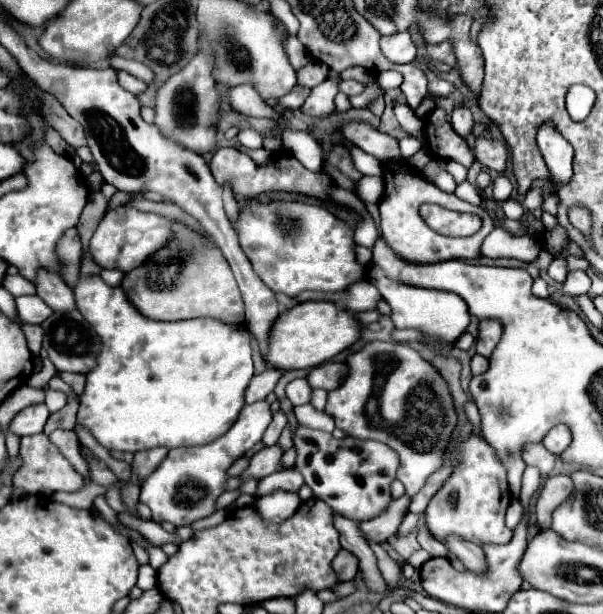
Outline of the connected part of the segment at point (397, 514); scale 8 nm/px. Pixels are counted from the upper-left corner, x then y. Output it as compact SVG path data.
M401 496L401 498L393 500L389 504L389 510L385 510L385 514L371 518L371 520L365 520L365 522L359 522L359 530L363 532L363 536L369 542L377 542L377 544L385 542L389 536L397 534L397 528L401 524L409 504L411 504L409 496Z

